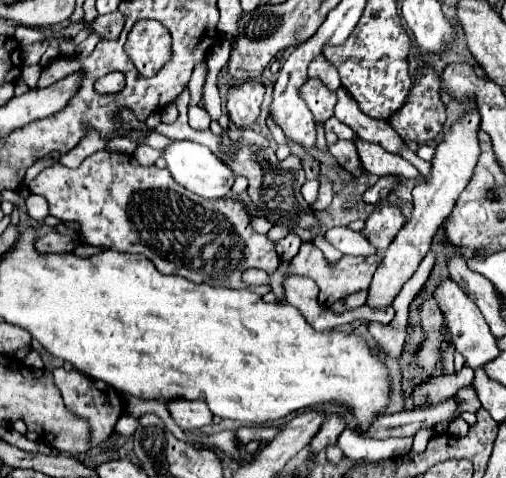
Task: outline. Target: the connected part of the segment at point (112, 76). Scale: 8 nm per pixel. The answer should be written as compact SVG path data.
M109 72L95 82L97 94L115 94L125 88L125 76L121 72Z

